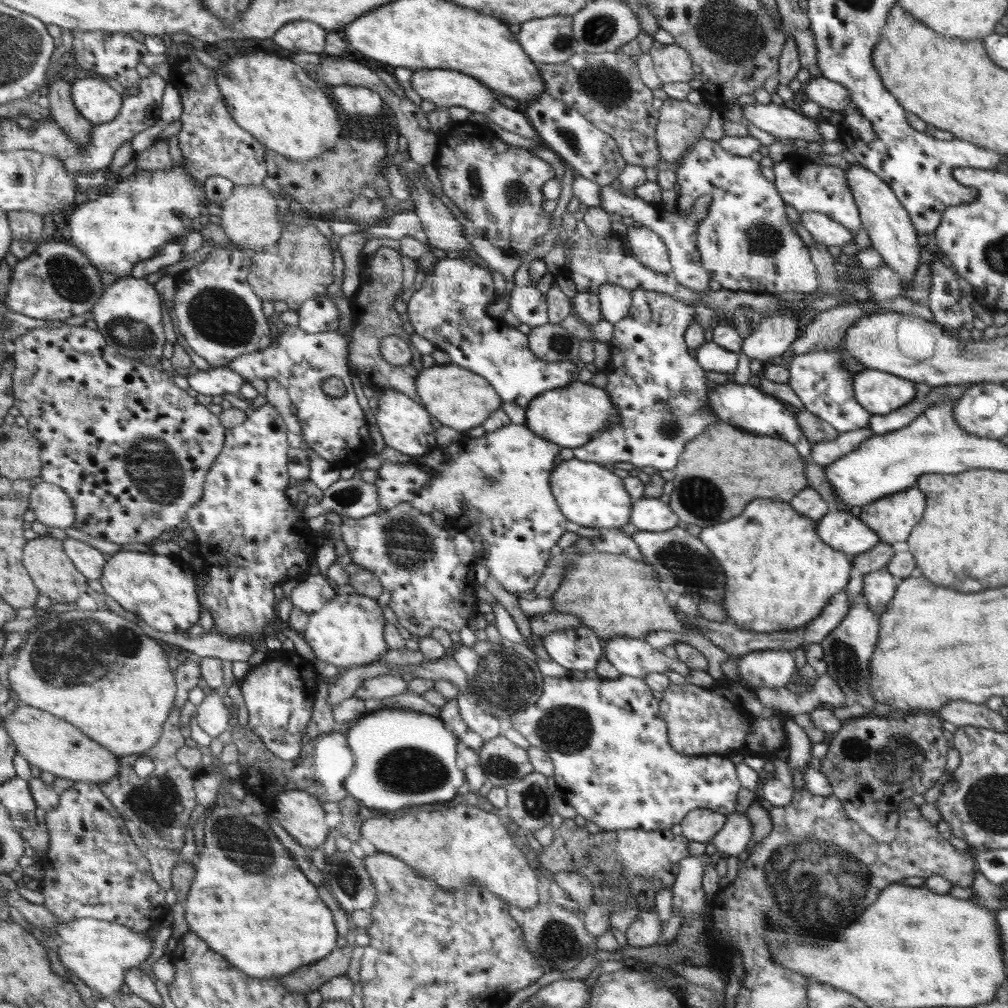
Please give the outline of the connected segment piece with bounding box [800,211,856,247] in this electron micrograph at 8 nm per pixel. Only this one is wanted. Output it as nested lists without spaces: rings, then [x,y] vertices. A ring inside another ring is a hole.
[[[819,211],[810,213],[800,213],[802,225],[819,244],[829,246],[844,246],[850,244],[856,234],[846,228],[844,225],[834,221],[827,214],[821,214]]]

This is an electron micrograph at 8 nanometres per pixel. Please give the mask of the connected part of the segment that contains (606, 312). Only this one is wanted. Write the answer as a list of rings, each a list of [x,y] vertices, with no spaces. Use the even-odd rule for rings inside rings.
[[[606,284],[597,295],[601,299],[601,318],[615,325],[628,316],[632,291],[616,284]]]

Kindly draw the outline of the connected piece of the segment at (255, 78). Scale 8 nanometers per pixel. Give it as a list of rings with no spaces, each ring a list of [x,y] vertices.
[[[246,54],[230,59],[217,70],[218,82],[226,104],[238,124],[255,140],[291,160],[312,160],[325,155],[338,141],[342,122],[330,98],[320,90],[319,82],[282,60],[276,54]]]

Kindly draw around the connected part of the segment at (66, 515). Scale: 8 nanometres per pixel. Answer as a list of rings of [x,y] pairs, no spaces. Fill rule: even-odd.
[[[43,481],[30,496],[30,508],[36,511],[37,520],[49,527],[66,529],[78,523],[77,505],[70,493],[58,484]]]

